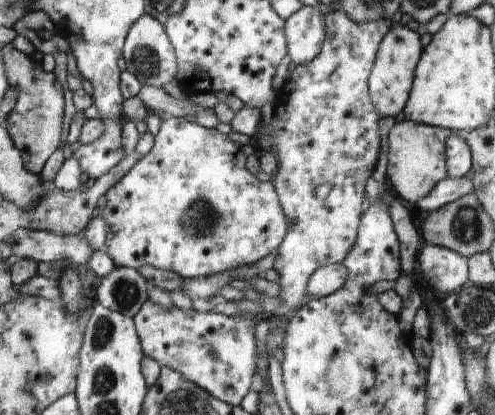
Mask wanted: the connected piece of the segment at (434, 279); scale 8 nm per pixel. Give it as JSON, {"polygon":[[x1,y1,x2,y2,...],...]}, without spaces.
{"polygon":[[424,244,418,259,427,284,436,291,455,293,469,280,467,259,453,250]]}

